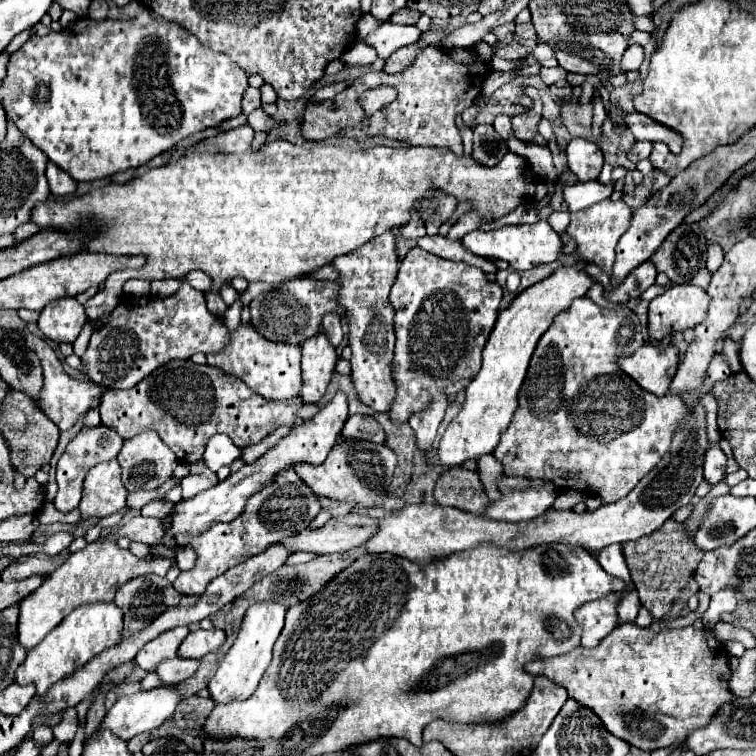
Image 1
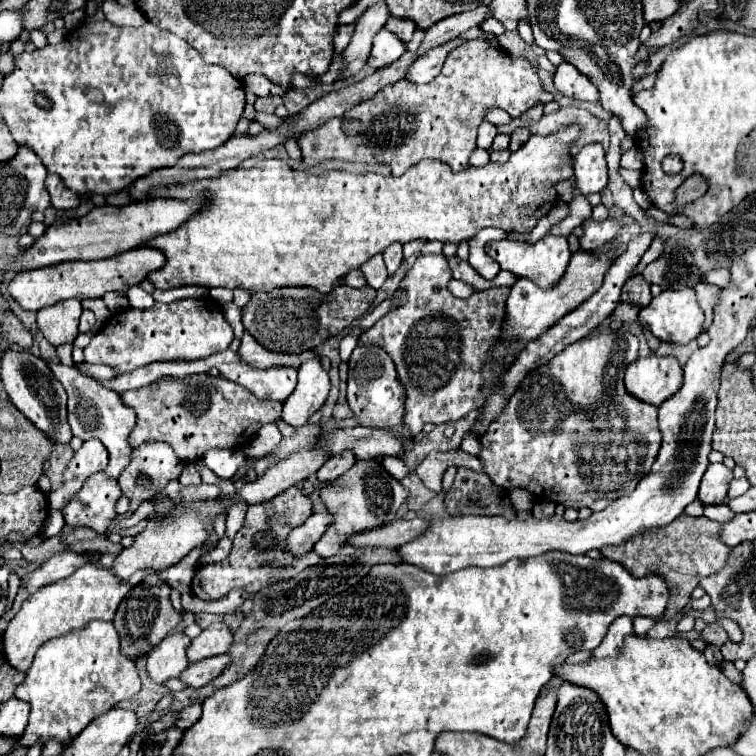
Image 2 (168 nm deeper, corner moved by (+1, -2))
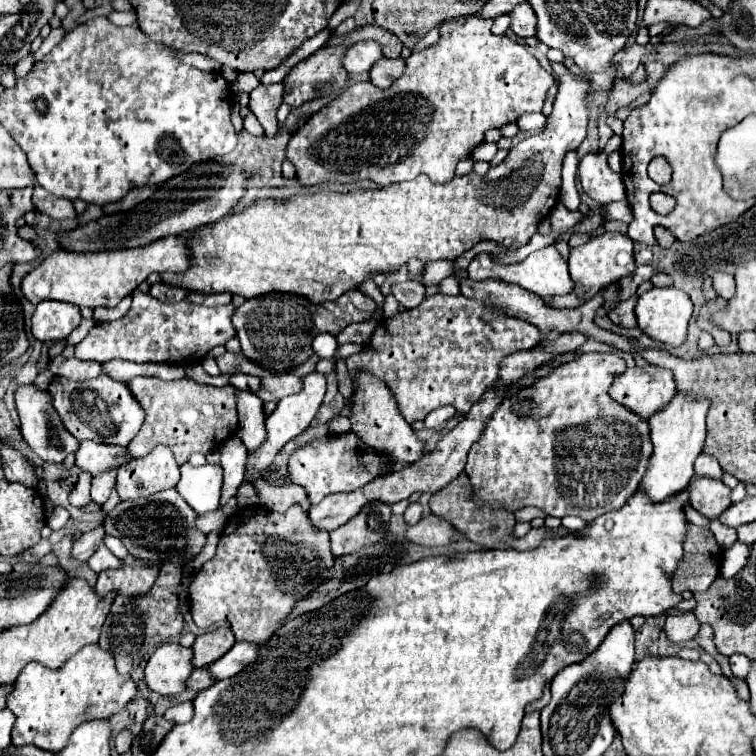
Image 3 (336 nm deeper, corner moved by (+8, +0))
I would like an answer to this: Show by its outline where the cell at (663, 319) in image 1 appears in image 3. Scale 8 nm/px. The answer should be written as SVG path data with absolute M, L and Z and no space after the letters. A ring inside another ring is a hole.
M653 287L651 291L643 293L637 299L637 305L635 305L635 315L637 315L639 329L645 335L649 335L651 339L661 341L661 343L669 343L673 347L685 343L687 323L691 319L691 313L693 313L693 303L691 303L689 295L685 291L673 289L673 287L661 287L661 289Z

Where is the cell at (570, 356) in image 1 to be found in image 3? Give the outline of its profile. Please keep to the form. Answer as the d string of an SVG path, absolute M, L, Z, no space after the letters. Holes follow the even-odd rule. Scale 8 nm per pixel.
M585 353L557 369L553 369L547 377L541 377L537 379L537 383L533 387L527 387L527 389L521 389L519 393L503 399L499 403L499 407L495 409L495 413L491 415L491 419L487 421L485 425L485 431L483 435L477 439L477 443L473 443L473 449L469 449L469 457L467 457L467 475L471 479L471 485L473 485L473 497L477 503L485 503L493 509L507 509L511 513L523 509L523 507L537 507L541 511L545 511L547 515L551 517L565 517L565 515L579 515L583 521L593 521L597 517L601 517L603 513L607 511L613 511L613 509L619 509L623 507L623 503L635 493L635 489L641 485L641 477L645 475L647 467L649 467L649 457L653 453L653 443L649 439L649 425L647 421L643 421L641 417L637 417L635 413L627 411L625 407L621 405L615 405L615 401L609 397L609 387L613 385L615 377L621 375L625 371L625 361L619 357L619 355L613 355L613 353ZM571 427L579 427L579 435L555 435L555 433L563 433Z

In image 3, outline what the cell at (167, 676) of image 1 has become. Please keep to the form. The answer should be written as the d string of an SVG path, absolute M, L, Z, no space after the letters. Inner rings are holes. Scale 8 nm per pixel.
M241 641L241 643L235 643L229 653L225 653L221 659L217 659L207 669L211 671L211 675L215 679L227 679L227 677L233 677L235 673L239 673L241 669L245 669L247 665L251 665L257 659L257 655L259 655L257 643Z

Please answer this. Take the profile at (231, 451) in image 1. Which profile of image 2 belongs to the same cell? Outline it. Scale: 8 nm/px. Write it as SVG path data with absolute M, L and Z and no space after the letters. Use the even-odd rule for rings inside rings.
M210 449L204 455L204 465L212 469L218 477L234 477L238 469L246 463L242 449Z

